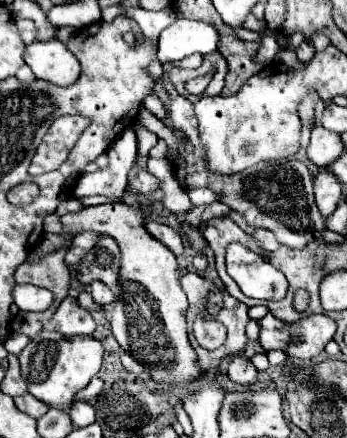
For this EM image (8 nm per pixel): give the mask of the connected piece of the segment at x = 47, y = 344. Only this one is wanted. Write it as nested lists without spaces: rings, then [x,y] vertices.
[[[42,330],[40,334],[36,334],[36,338],[28,342],[28,346],[20,352],[18,360],[28,392],[40,402],[66,412],[72,406],[74,396],[82,388],[86,388],[88,382],[100,370],[102,354],[104,354],[102,344],[92,336],[74,336],[72,340],[68,340],[58,332]]]

